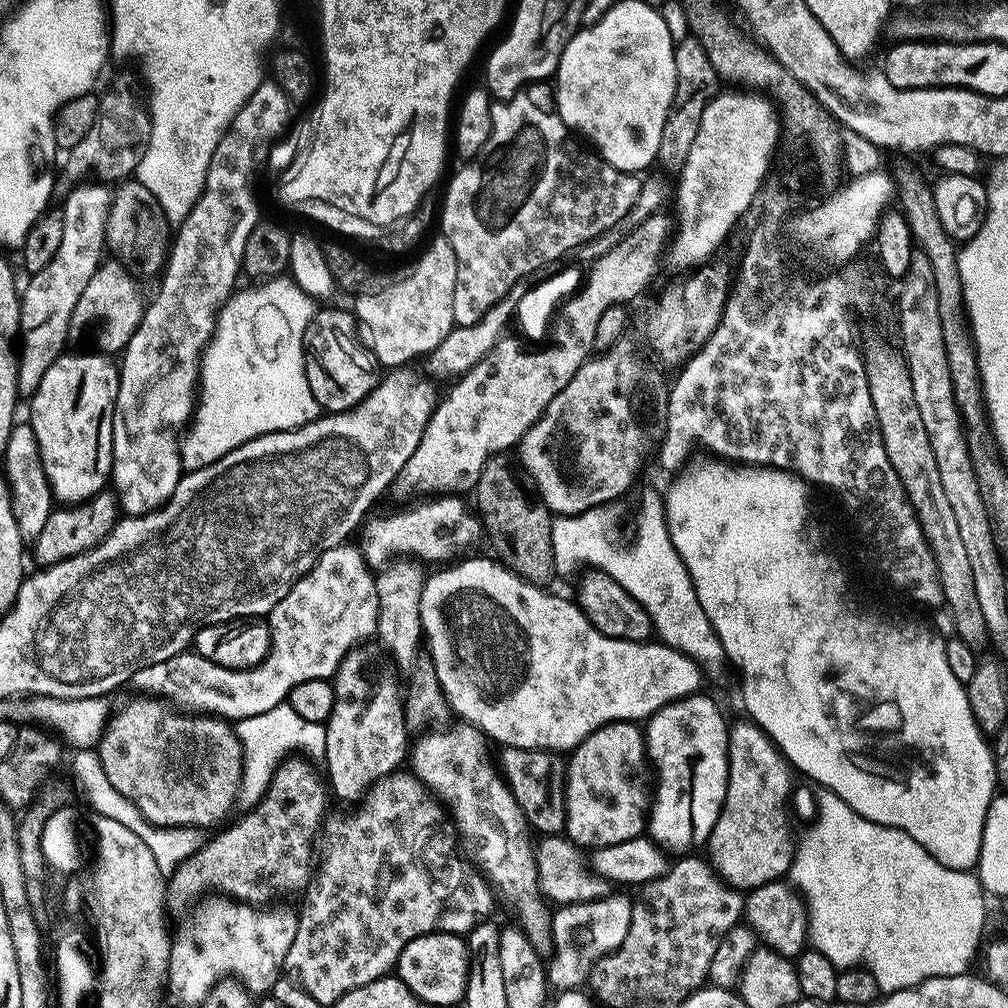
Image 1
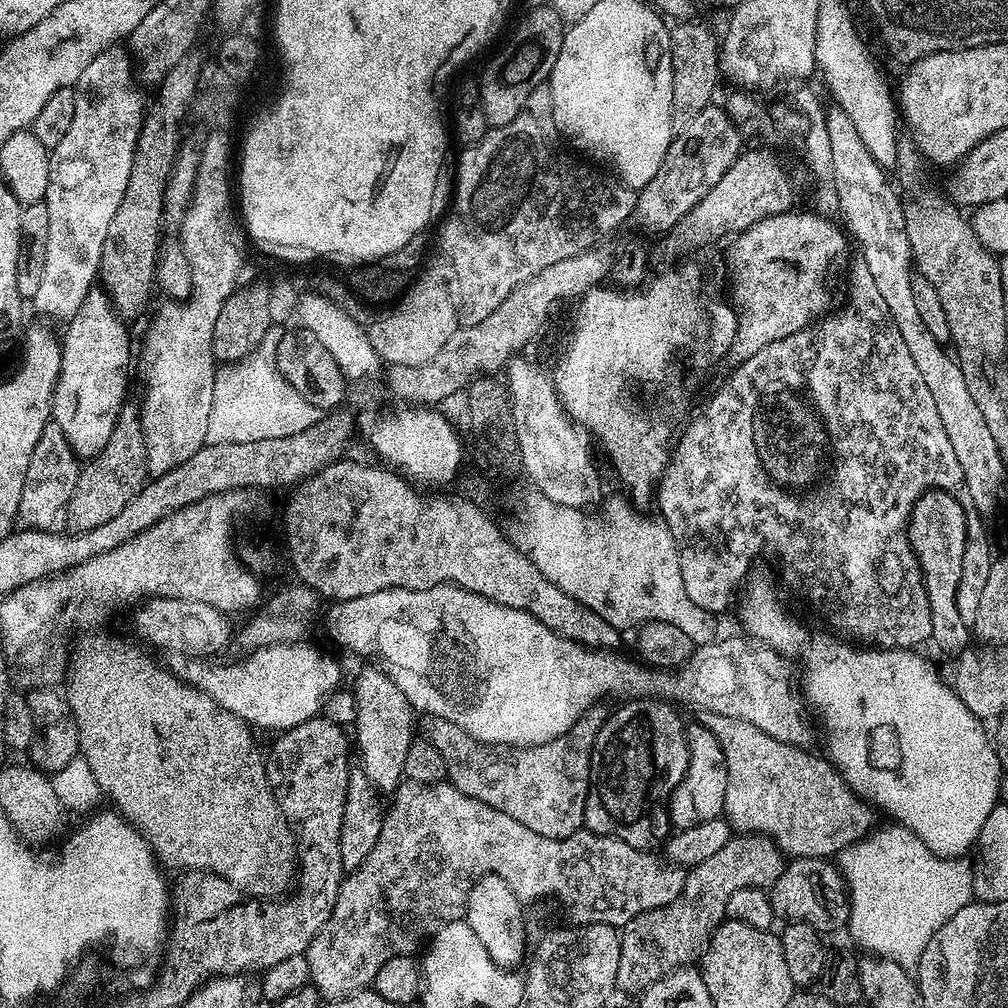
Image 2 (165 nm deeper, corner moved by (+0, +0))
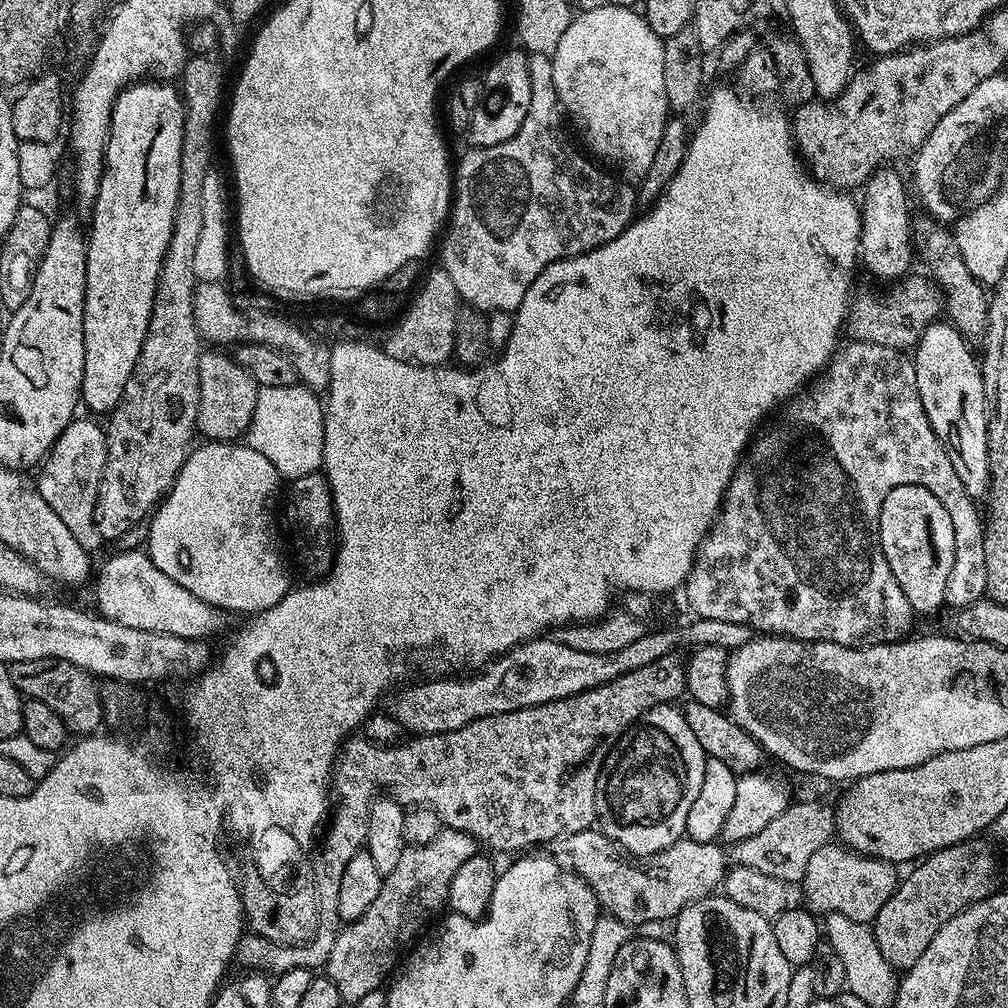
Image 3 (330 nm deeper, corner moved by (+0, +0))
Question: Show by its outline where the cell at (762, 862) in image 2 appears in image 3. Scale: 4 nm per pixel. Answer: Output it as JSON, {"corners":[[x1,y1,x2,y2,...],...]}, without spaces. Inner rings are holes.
{"corners":[[804,800,801,804,789,803,778,818,772,819,758,834,746,838,742,842,731,845,730,856,736,864,745,864,754,870,762,870,762,874,770,874,770,878,778,878,786,886,799,885,806,874,806,865,814,850,822,850,833,839,837,813,828,804,820,800]]}

